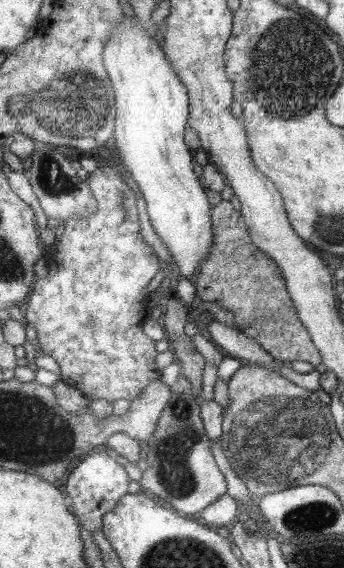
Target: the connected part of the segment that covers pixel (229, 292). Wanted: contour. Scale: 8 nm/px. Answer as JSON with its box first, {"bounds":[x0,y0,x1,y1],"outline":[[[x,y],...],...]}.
{"bounds":[193,200,320,365],"outline":[[[222,200],[212,207],[211,215],[213,249],[198,266],[198,276],[193,283],[196,301],[222,301],[222,309],[230,311],[234,317],[235,330],[256,341],[277,363],[306,361],[318,365],[320,352],[298,319],[280,268],[253,243],[244,217],[229,201]]]}

